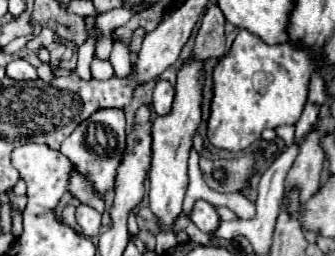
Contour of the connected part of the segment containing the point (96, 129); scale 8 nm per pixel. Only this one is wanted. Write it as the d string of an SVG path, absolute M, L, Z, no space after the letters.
M99 109L87 121L79 123L77 129L61 143L61 153L71 159L75 169L79 169L79 173L85 175L85 179L103 200L107 191L115 189L115 169L119 169L123 149L127 147L125 125L127 123L123 109Z

